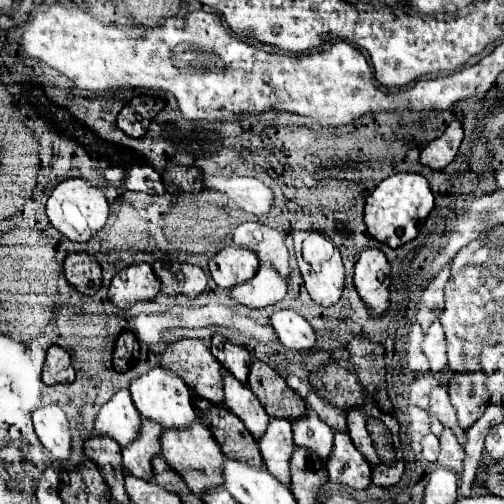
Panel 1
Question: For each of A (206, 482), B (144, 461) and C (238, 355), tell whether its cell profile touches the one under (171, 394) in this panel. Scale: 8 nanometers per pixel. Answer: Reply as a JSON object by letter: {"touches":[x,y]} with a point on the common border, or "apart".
{"A":{"touches":[180,427]},"B":{"touches":[152,420]},"C":"apart"}

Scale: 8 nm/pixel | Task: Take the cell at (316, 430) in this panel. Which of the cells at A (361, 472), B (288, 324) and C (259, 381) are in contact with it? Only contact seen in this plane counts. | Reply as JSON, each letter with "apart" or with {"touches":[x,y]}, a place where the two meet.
{"A":{"touches":[331,445]},"B":"apart","C":{"touches":[299,415]}}

